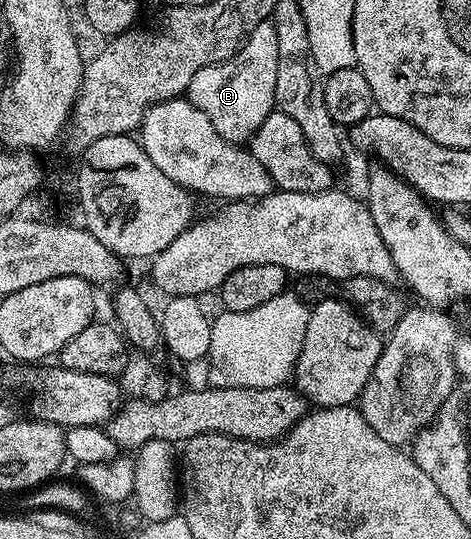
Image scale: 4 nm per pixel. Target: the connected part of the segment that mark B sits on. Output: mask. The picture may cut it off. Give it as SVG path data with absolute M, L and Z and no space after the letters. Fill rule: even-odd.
M266 22L255 26L249 39L230 60L199 70L199 74L191 78L187 98L208 114L211 126L215 126L223 138L244 145L275 111L275 70L278 66L279 42L276 41L275 26Z

